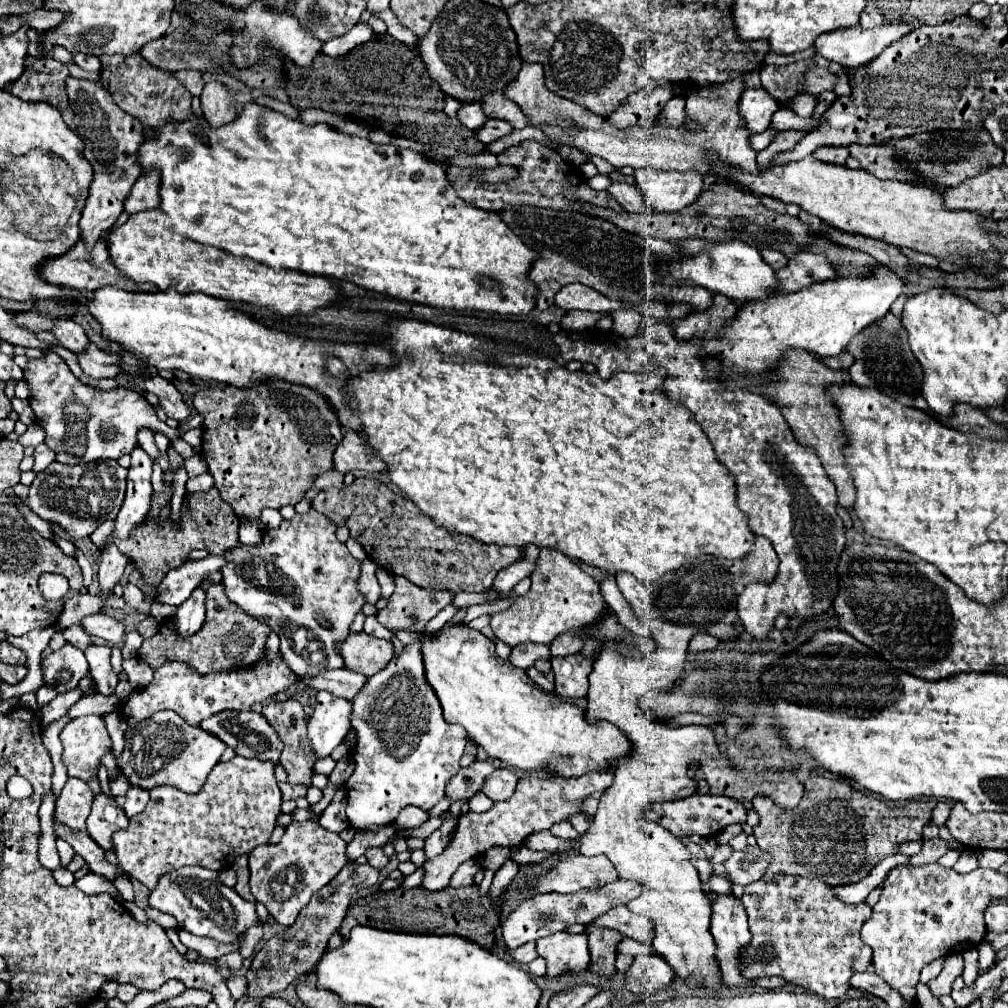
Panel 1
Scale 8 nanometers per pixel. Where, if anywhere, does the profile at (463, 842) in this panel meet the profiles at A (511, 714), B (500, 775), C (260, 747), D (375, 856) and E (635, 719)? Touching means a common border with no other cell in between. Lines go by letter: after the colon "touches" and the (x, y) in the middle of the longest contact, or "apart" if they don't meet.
A: touches (579, 776)
B: touches (511, 794)
C: apart
D: apart
E: touches (611, 784)

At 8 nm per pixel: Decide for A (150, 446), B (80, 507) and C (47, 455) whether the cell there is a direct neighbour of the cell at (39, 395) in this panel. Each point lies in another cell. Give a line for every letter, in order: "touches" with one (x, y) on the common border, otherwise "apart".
A: touches (139, 430)
B: touches (85, 464)
C: touches (51, 449)

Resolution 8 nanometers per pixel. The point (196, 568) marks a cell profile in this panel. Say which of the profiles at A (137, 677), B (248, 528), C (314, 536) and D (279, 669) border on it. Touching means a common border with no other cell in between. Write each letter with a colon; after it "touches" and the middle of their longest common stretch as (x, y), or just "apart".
A: apart
B: apart
C: touches (226, 562)
D: apart

